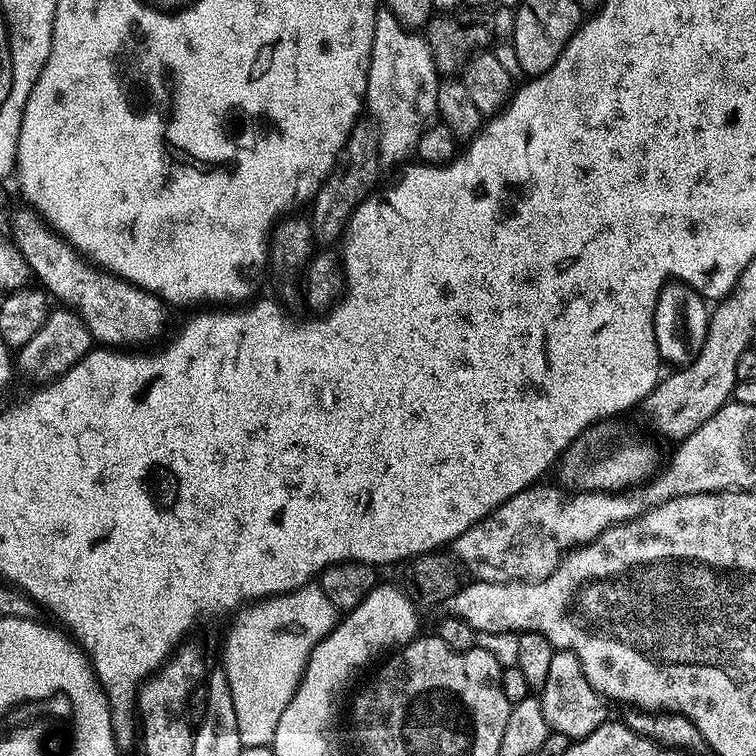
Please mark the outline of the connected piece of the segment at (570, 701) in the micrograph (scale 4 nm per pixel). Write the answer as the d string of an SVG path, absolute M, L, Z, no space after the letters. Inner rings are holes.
M556 651L550 662L550 670L546 673L546 682L538 690L538 699L542 714L546 714L549 729L558 734L566 734L572 742L594 734L594 730L598 730L598 726L609 719L609 705L605 697L596 692L590 682L586 682L582 662L578 662L573 652Z

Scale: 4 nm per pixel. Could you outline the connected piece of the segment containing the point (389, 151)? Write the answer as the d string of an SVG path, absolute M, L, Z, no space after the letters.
M380 7L374 18L374 42L364 98L367 111L372 111L369 112L371 119L376 121L380 131L381 165L403 165L409 159L407 156L415 153L418 138L436 116L441 79L427 39L419 31L405 26L391 9Z

